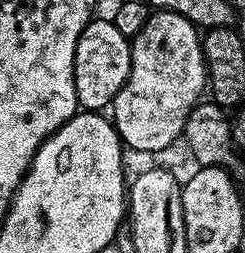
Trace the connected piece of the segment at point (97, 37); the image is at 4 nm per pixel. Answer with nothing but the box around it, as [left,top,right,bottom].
[74,18,131,112]

